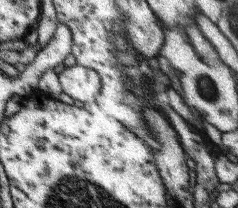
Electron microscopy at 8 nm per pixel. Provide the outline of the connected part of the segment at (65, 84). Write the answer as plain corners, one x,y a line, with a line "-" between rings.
76,63
72,67
66,67
58,76
63,92
74,100
80,100
83,103
94,101
101,91
99,74
87,66

